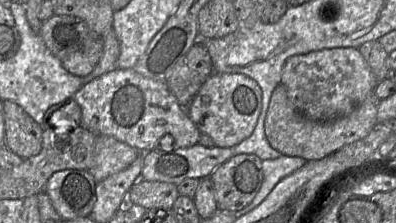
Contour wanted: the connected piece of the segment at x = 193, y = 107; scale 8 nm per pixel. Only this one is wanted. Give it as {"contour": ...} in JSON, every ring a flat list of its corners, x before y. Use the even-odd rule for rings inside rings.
{"contour":[[213,73,185,109,201,133,209,135,216,146,230,148,253,133,262,110,262,90,244,74]]}

